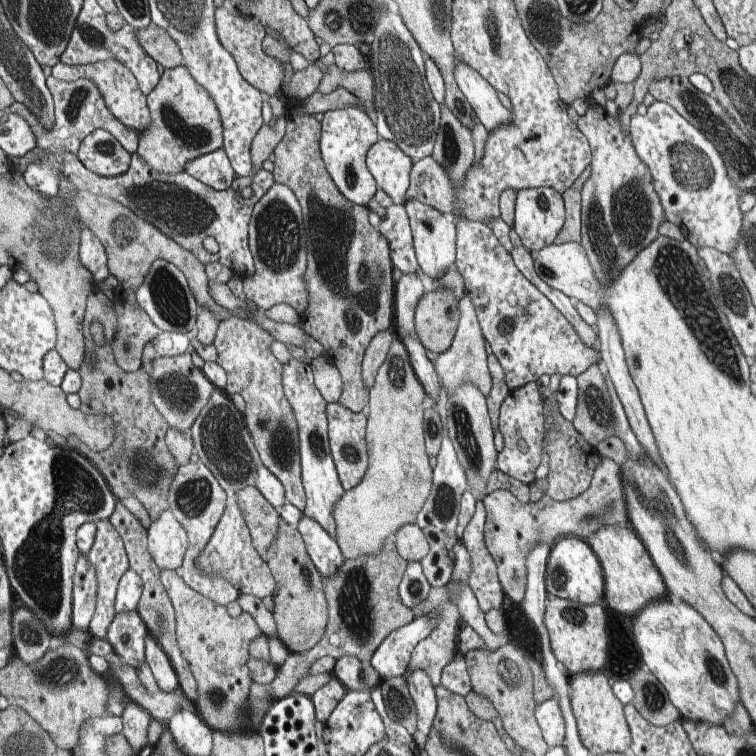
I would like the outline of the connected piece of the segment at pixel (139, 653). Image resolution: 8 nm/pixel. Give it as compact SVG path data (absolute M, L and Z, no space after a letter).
M137 611L119 612L112 620L106 640L113 646L121 660L132 665L136 670L145 660L145 640L149 634L145 622Z

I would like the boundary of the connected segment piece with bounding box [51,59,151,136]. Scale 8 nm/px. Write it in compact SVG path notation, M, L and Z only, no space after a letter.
M114 59L107 61L96 61L90 65L67 65L61 60L52 68L52 78L59 78L62 81L78 81L88 79L97 85L98 90L104 96L106 106L112 113L121 119L130 130L133 130L138 136L144 133L151 124L151 112L148 105L148 96L142 92L135 74L126 66L126 63L118 62Z

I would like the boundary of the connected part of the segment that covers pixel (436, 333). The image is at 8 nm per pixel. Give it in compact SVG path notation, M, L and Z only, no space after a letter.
M451 289L425 292L415 310L419 341L430 352L443 353L452 344L459 318L459 300Z

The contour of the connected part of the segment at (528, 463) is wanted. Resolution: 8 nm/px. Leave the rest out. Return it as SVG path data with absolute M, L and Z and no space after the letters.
M529 382L520 389L512 389L499 408L497 426L503 434L504 446L497 456L497 468L504 474L530 485L536 480L536 472L544 451L547 432L543 413L543 397L538 382Z

